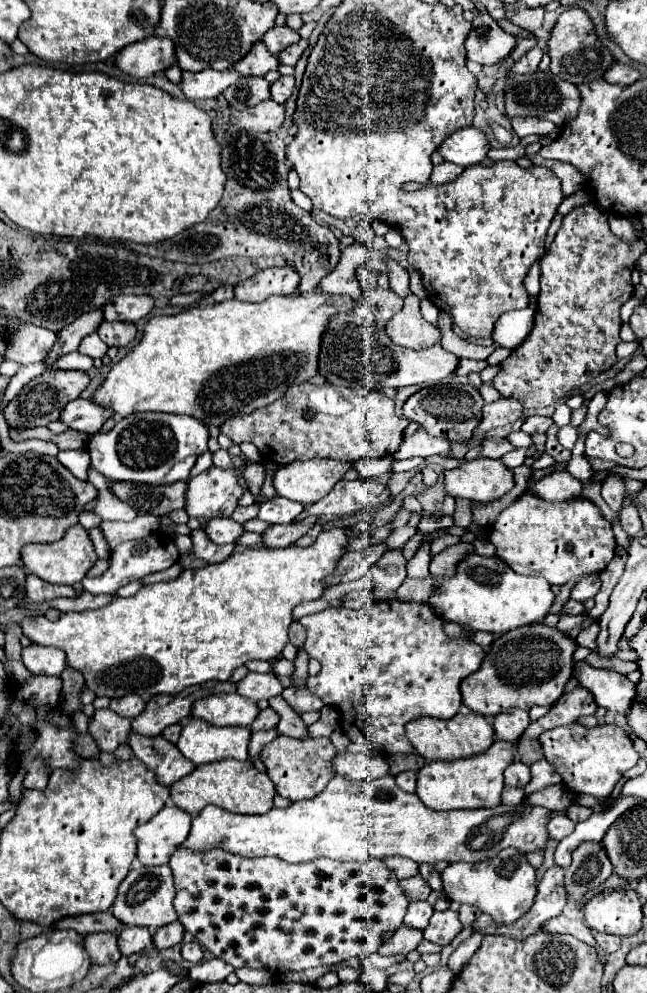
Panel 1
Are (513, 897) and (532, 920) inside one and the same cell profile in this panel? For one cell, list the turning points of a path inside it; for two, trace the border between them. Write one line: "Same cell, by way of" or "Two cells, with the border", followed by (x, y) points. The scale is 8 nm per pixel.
Two cells, with the border (482, 913), (490, 915), (494, 922), (498, 924), (511, 924), (518, 921), (518, 918), (526, 914), (534, 903), (538, 880)

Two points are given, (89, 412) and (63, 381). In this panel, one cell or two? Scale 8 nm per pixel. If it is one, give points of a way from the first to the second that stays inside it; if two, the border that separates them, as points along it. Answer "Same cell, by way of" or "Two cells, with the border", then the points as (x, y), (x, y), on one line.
Two cells, with the border (59, 421), (59, 417), (61, 416), (64, 406), (66, 406), (66, 404), (70, 402), (70, 400), (75, 400), (76, 398), (80, 397)

